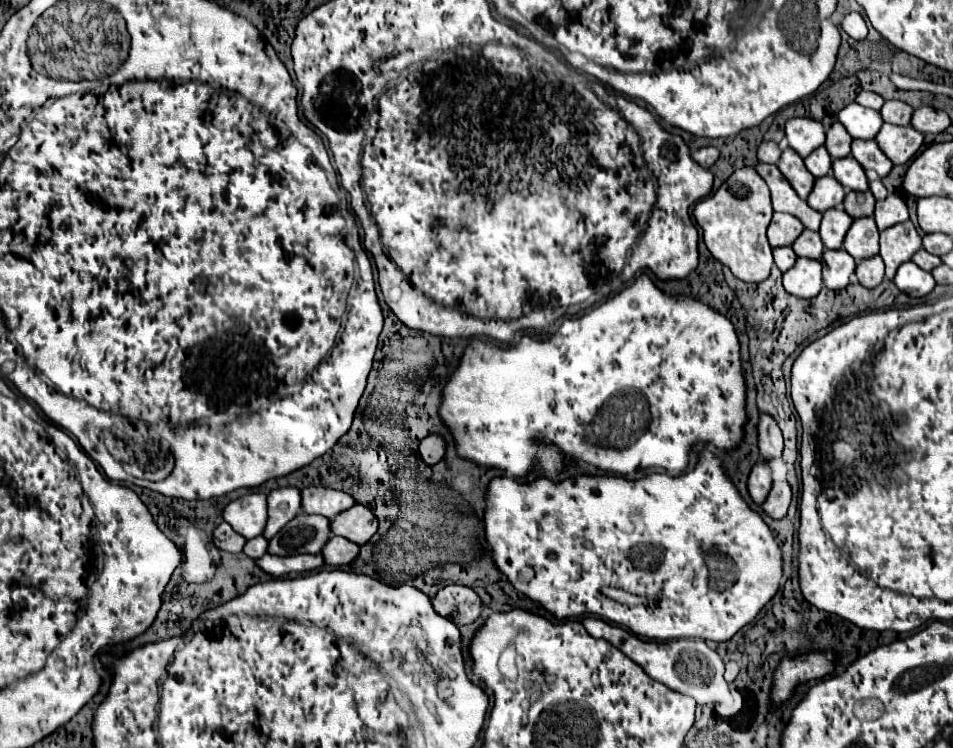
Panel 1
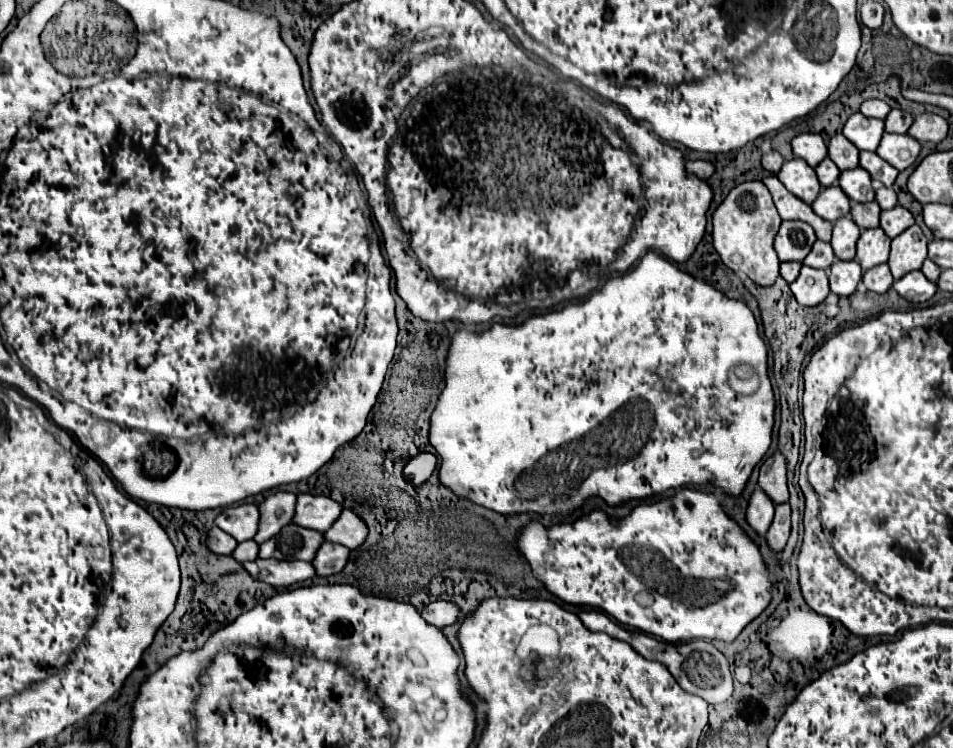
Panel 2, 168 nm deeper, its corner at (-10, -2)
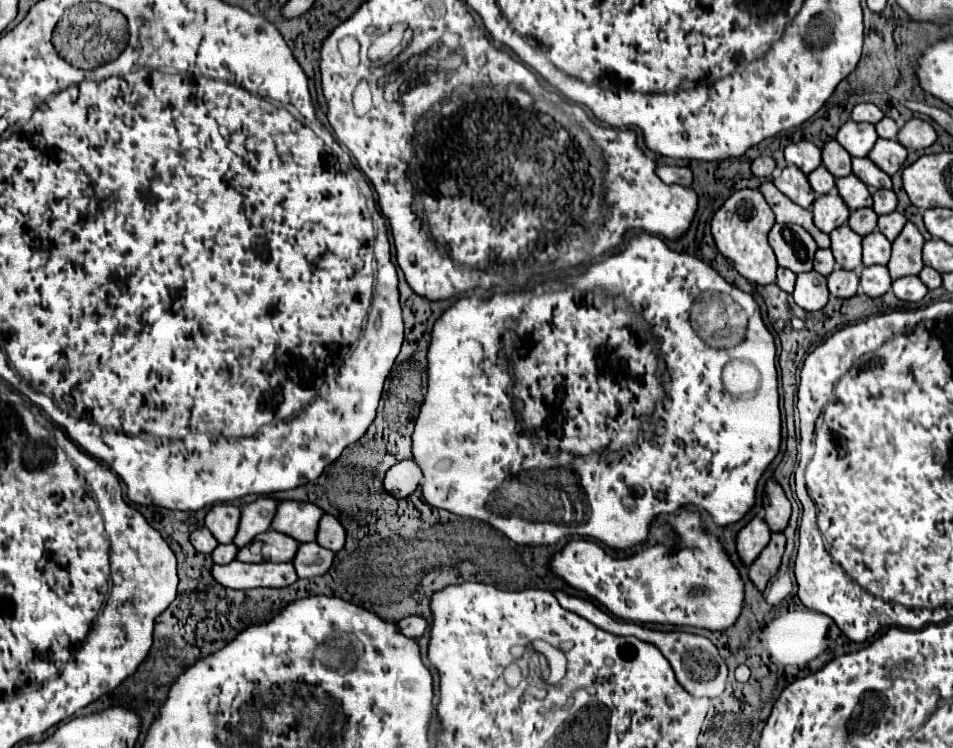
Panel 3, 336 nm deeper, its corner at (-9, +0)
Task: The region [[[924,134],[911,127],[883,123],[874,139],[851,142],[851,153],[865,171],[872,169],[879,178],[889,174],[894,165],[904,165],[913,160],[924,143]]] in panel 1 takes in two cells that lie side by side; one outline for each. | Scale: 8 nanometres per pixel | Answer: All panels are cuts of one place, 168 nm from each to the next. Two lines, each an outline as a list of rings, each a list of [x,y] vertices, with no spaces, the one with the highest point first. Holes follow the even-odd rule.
[[[883,123],[874,141],[894,165],[904,165],[913,160],[919,147],[924,143],[924,134],[911,127]]]
[[[874,139],[868,141],[853,140],[850,156],[853,156],[865,171],[869,171],[869,169],[876,171],[879,178],[887,176],[893,168],[893,163],[879,149]]]

